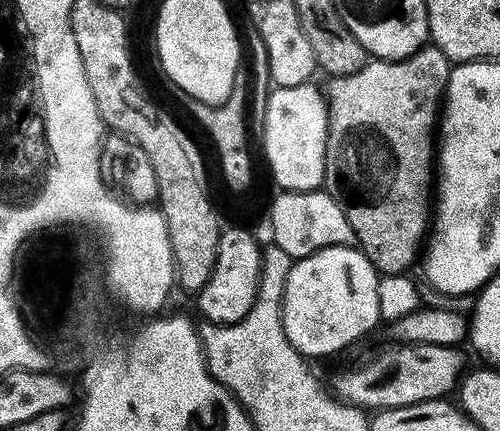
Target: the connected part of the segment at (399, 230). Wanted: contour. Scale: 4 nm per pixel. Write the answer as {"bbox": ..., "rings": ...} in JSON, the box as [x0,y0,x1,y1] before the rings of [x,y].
{"bbox":[323,45,450,276],"rings":[[[426,45],[406,59],[370,58],[363,69],[345,77],[332,76],[323,87],[329,104],[323,189],[343,209],[343,217],[351,221],[356,246],[382,276],[406,274],[416,259],[418,262],[431,227],[435,132],[450,70],[450,59],[437,47]]]}

